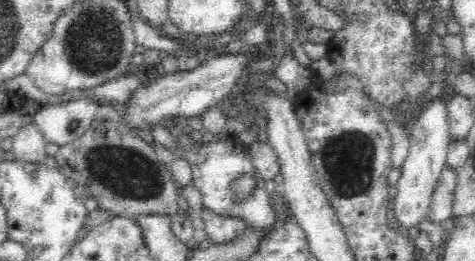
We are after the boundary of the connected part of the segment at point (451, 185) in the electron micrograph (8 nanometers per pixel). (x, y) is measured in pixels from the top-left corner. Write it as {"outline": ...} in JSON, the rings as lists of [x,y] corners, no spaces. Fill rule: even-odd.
{"outline":[[[445,166],[441,171],[441,177],[430,198],[427,211],[428,221],[439,223],[452,217],[452,201],[457,185],[457,174],[453,169]]]}

